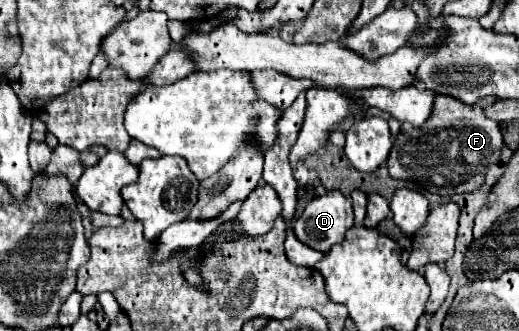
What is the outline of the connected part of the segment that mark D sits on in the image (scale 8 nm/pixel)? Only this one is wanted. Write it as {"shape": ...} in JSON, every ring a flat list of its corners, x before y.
{"shape":[[328,191,306,205,302,217,294,221,294,233,304,245,328,253,332,245,344,241,344,233,352,225,352,203,340,191]]}

